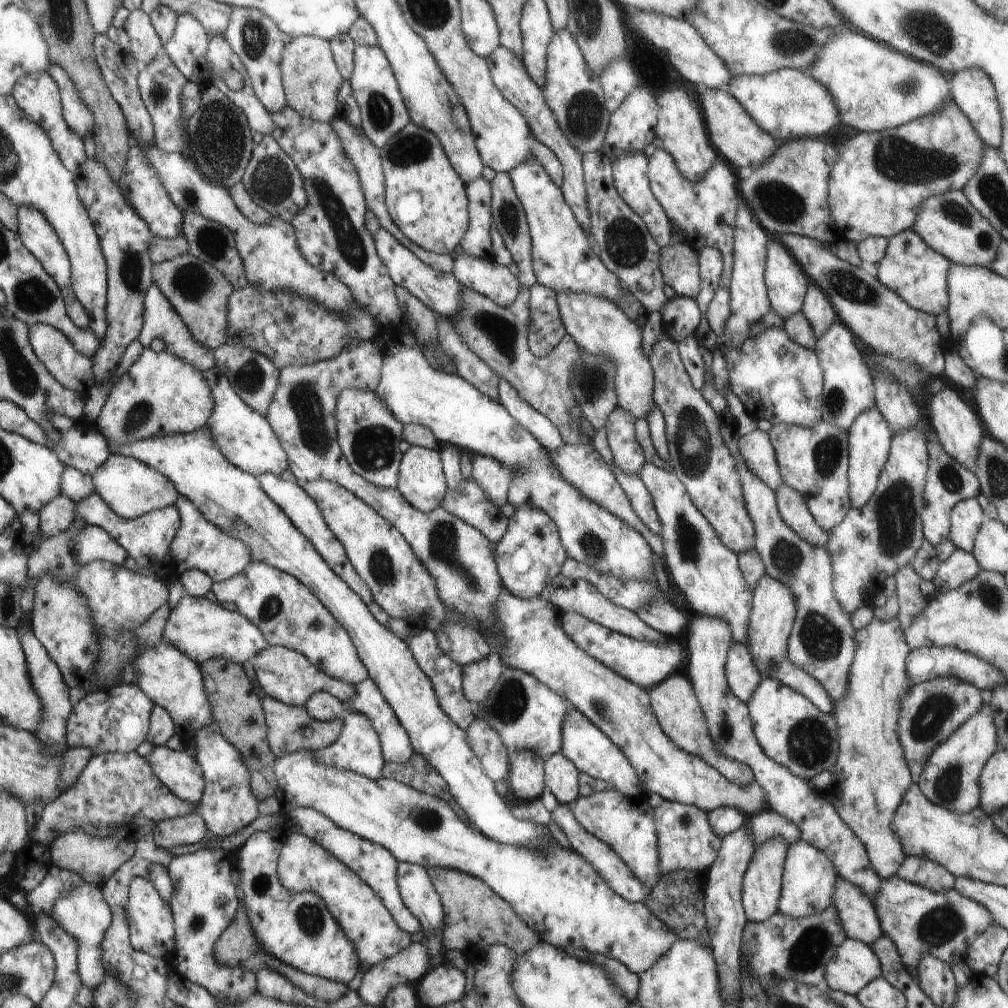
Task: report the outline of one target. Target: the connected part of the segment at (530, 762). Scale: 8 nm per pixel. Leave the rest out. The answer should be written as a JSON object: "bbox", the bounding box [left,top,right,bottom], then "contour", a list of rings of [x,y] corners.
{"bbox":[509,750,545,800],"contour":[[[521,750],[511,762],[509,786],[513,794],[521,800],[533,800],[543,796],[545,788],[545,758],[533,754],[531,750]]]}

